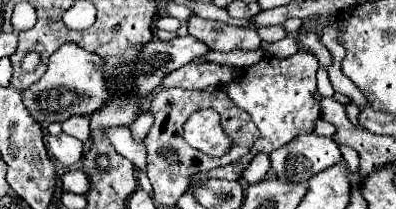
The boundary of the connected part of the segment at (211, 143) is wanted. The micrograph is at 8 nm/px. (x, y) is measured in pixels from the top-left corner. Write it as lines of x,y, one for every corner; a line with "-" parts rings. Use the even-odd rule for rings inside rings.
201,109
193,113
183,129
185,141
195,149
213,157
223,155
227,151
227,137
219,125
219,113
215,113
213,109

